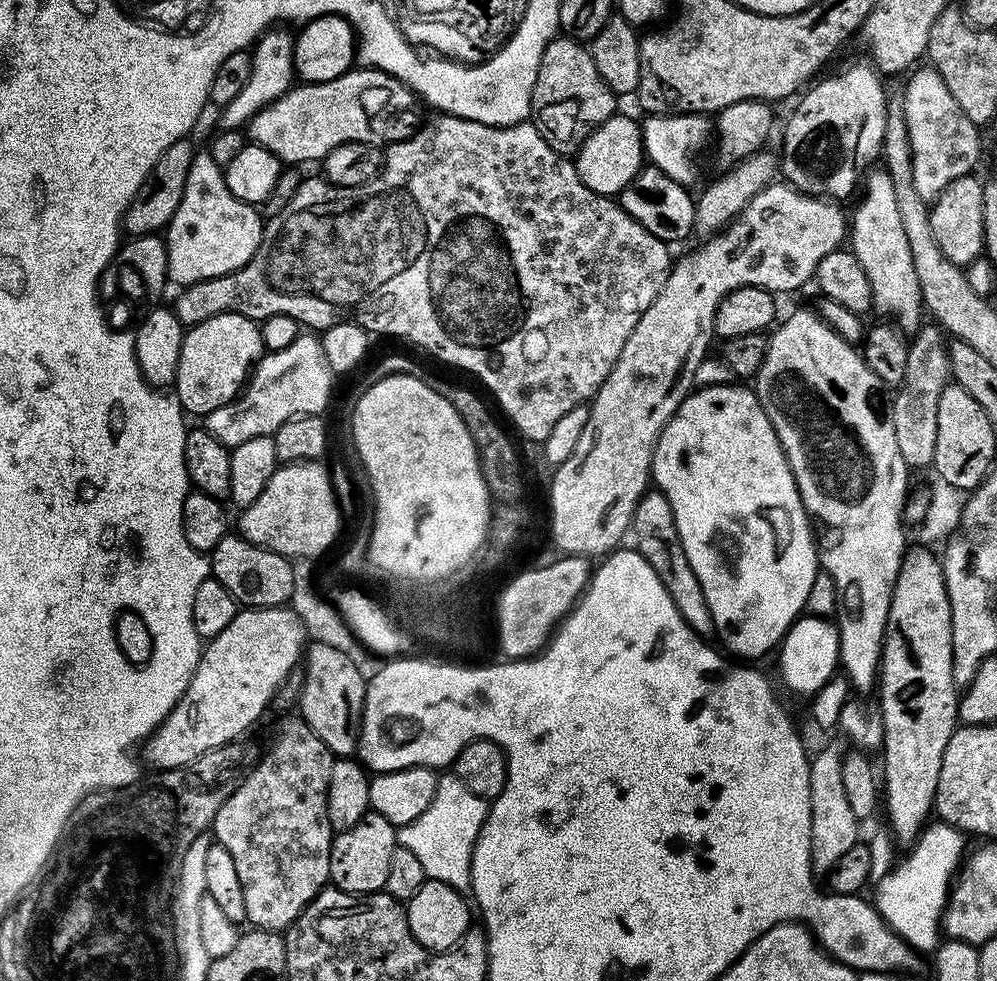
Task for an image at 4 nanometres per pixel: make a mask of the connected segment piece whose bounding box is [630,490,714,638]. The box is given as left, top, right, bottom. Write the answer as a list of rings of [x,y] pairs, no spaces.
[[[658,490],[644,492],[633,511],[630,532],[631,535],[636,535],[635,551],[640,552],[642,558],[646,558],[646,562],[650,562],[650,570],[654,570],[662,586],[666,586],[666,594],[670,594],[678,614],[682,614],[684,621],[692,627],[697,636],[711,637],[714,632],[712,615],[706,598],[702,594],[702,586],[684,553],[678,526],[674,522],[674,510],[670,510],[670,502],[666,494]]]

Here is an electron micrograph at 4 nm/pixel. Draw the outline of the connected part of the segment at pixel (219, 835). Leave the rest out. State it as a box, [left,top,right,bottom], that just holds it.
[210,714,334,932]

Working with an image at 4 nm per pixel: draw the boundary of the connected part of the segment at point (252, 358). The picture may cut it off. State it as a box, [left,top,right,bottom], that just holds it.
[174,312,266,418]

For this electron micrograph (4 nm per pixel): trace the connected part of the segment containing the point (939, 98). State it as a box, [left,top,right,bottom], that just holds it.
[902,67,981,202]

